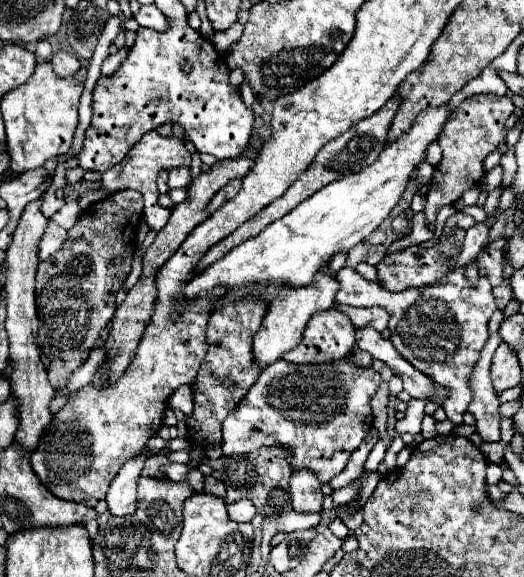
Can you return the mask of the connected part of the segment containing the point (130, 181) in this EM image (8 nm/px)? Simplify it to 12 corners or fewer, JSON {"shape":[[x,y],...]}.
{"shape":[[147,132],[101,174],[99,188],[139,190],[145,220],[161,230],[171,210],[157,204],[157,174],[191,166],[183,140]]}

